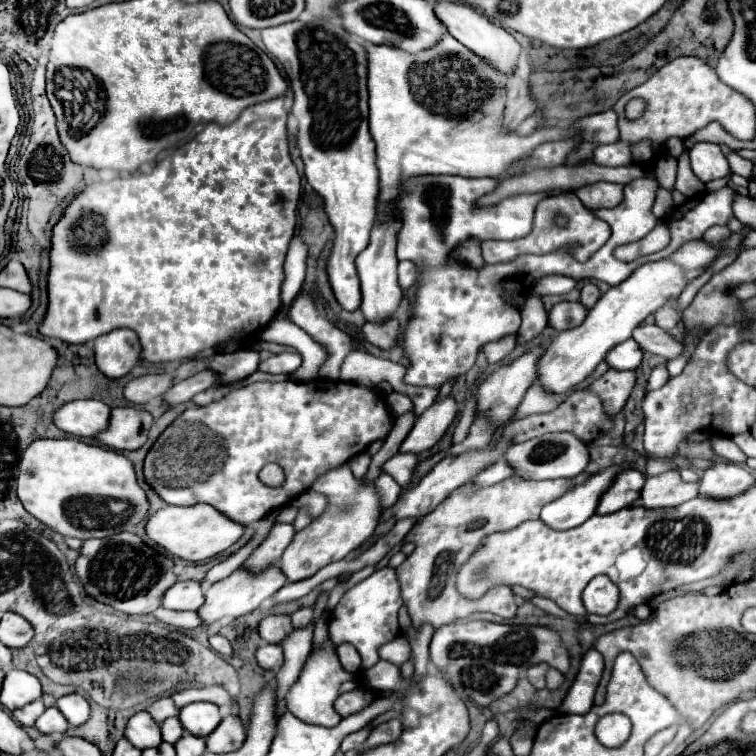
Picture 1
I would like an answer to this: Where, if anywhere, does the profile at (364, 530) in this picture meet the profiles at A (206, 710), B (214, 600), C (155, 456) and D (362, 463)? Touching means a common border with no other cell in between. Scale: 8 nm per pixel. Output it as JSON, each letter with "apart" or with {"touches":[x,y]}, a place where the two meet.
{"A":"apart","B":{"touches":[282,573]},"C":{"touches":[325,472]},"D":{"touches":[352,473]}}

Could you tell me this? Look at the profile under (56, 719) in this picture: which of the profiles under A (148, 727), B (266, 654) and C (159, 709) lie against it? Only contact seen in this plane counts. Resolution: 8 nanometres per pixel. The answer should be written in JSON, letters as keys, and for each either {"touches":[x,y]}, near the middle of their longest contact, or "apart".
{"A":"apart","B":"apart","C":"apart"}

